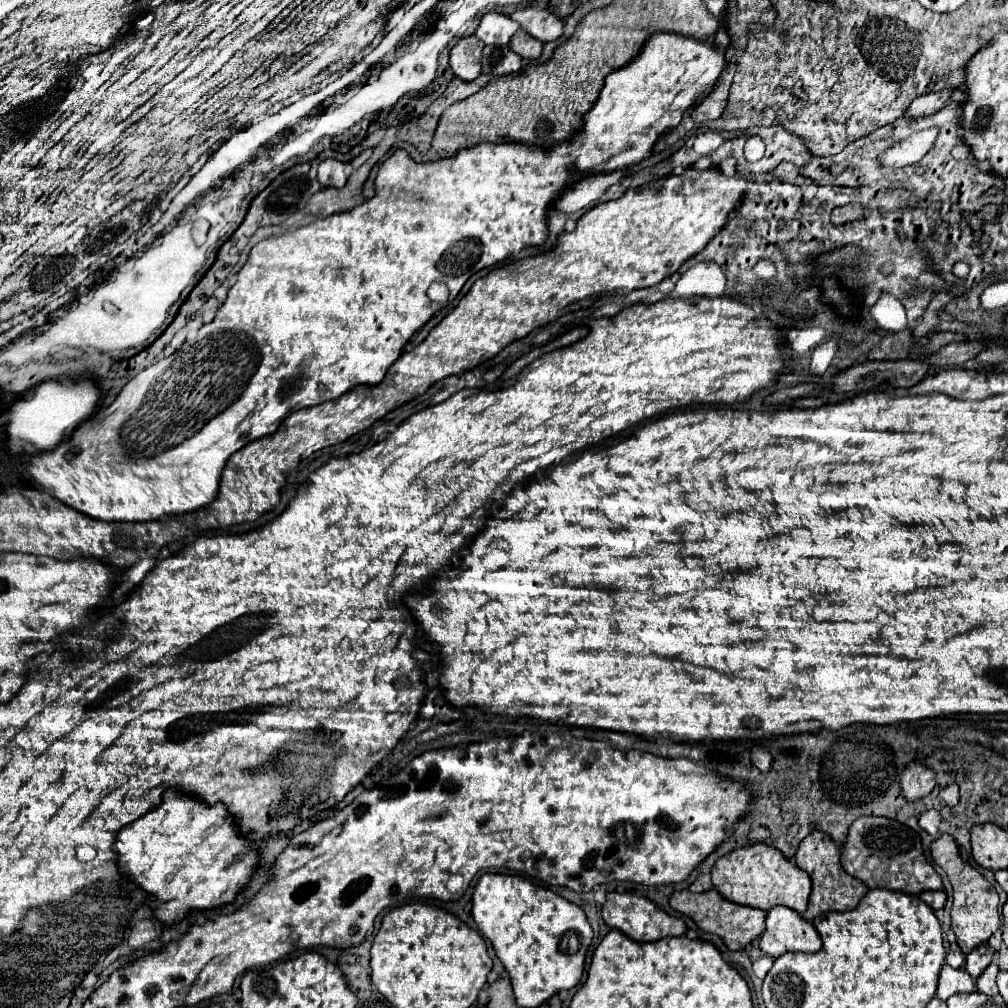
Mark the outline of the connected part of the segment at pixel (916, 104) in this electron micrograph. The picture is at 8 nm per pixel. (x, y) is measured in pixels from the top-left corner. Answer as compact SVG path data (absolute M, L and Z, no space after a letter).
M944 89L944 91L938 91L938 93L920 95L918 99L914 99L910 103L910 107L906 107L904 117L906 119L918 119L918 117L926 117L926 115L932 115L932 113L940 111L944 105L948 105L950 93L952 93L952 89Z

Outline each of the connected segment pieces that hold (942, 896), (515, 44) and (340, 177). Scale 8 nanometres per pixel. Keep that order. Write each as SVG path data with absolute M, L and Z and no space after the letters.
M926 891L920 895L922 901L930 905L932 909L942 909L946 903L946 893L944 891Z
M520 29L510 41L510 49L516 51L524 59L538 59L542 55L542 47L544 47L544 43L534 39L532 35L528 35L524 29Z
M326 159L318 165L318 181L322 187L344 187L346 185L346 171L344 171L344 163L336 161L336 159Z

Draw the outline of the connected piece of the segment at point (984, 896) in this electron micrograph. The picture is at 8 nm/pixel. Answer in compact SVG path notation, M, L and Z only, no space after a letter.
M950 835L938 837L932 847L932 859L946 871L952 887L954 887L954 903L952 903L952 929L956 933L958 945L962 953L970 953L974 947L986 943L994 931L1000 927L1000 913L998 913L998 891L974 869L968 861L962 859L956 841Z

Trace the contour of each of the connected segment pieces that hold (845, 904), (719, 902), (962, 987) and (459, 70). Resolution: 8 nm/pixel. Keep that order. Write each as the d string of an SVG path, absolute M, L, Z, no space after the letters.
M812 831L808 837L802 839L800 847L798 847L798 853L794 855L794 861L800 869L804 869L810 879L812 879L812 895L810 895L810 903L808 903L808 909L802 913L802 917L806 921L812 921L816 919L818 915L822 913L830 913L830 911L850 911L854 909L860 899L866 895L868 887L850 877L842 865L840 865L840 851L838 847L834 845L834 841L830 839L830 835L822 833L822 831Z
M690 889L684 891L676 891L670 897L670 907L682 915L688 915L702 931L708 933L716 933L718 937L722 937L722 941L728 945L728 949L732 951L740 951L744 949L750 941L754 941L758 935L762 935L764 927L764 917L766 913L762 909L752 909L746 905L736 905L726 901L718 891L710 889L706 893L692 893Z
M944 965L940 971L940 981L938 981L938 991L936 997L946 1001L950 995L956 993L972 993L976 991L976 979L970 977L964 969L954 969L950 965Z
M478 37L460 39L450 51L450 67L462 81L474 81L482 73L484 43Z

